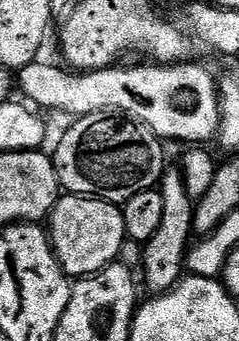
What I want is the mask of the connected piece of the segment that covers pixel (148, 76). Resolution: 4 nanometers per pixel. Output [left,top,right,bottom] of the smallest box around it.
[16,61,222,145]

